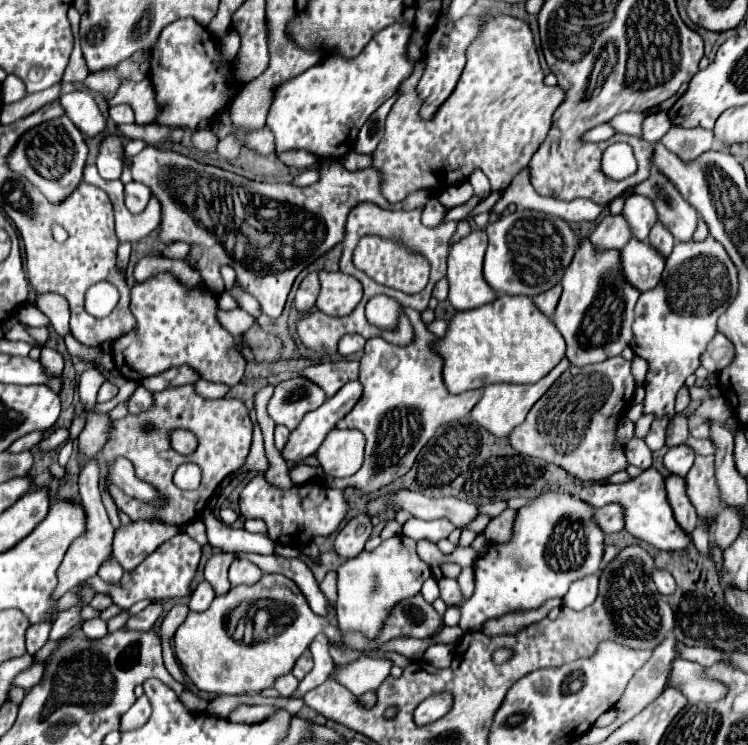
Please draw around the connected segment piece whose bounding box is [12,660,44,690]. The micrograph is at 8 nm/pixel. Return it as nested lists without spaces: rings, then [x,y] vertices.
[[[34,660],[32,668],[20,672],[20,676],[14,678],[12,686],[20,686],[20,688],[30,690],[32,686],[36,686],[36,684],[42,680],[42,674],[44,674],[44,662],[36,662],[36,660]]]

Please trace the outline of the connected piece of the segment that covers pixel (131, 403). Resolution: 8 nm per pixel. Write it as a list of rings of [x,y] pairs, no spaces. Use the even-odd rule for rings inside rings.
[[[138,386],[132,392],[132,396],[126,400],[126,404],[128,404],[128,412],[138,414],[140,410],[146,410],[148,406],[152,406],[152,392],[148,392],[146,388],[140,388]]]

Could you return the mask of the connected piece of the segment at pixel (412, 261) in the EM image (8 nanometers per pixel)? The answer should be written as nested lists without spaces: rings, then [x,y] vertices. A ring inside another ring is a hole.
[[[364,236],[354,250],[354,264],[378,284],[402,290],[406,294],[416,294],[428,284],[428,274],[430,274],[428,262],[394,240],[382,240],[378,236]]]

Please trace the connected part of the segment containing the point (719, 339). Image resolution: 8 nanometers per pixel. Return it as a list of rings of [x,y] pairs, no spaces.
[[[716,334],[710,342],[706,352],[700,356],[700,364],[706,370],[722,370],[728,366],[732,358],[732,342],[724,334]]]

